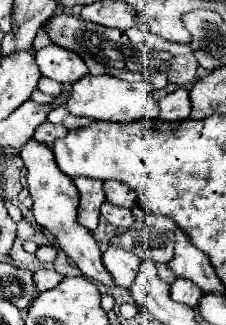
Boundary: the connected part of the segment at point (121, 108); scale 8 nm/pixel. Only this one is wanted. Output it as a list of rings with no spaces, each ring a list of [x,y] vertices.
[[[87,74],[81,80],[77,80],[73,84],[67,110],[73,116],[85,116],[91,120],[107,120],[107,122],[133,122],[159,118],[159,106],[153,100],[153,88],[149,82],[129,82],[127,84],[125,80],[113,78],[109,74],[101,74],[101,76]]]

